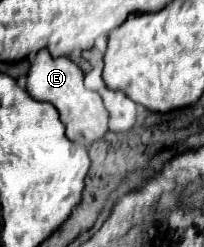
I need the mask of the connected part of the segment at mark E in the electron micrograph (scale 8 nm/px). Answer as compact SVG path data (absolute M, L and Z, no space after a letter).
M41 50L31 64L31 70L27 76L27 92L31 94L31 98L41 100L41 102L51 102L57 108L59 118L67 128L67 138L71 142L89 146L95 140L103 138L109 130L107 128L109 112L105 110L101 96L85 88L83 72L69 58L51 58L45 50Z

